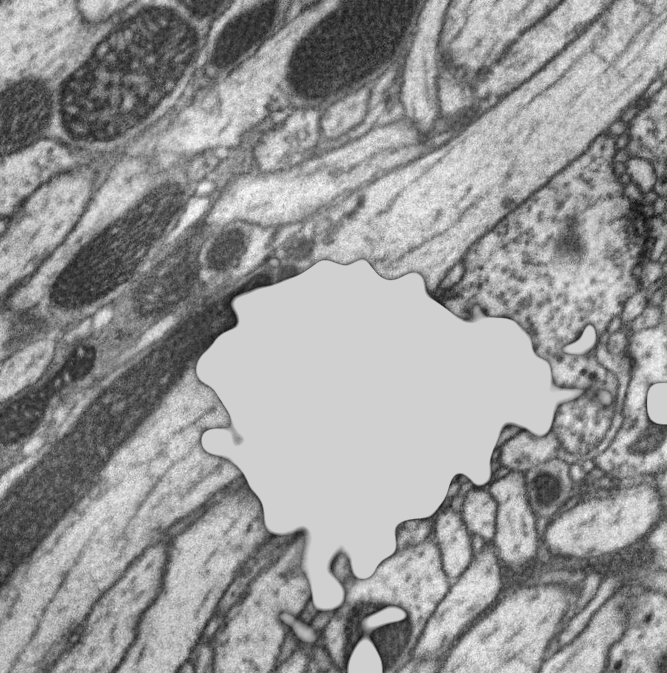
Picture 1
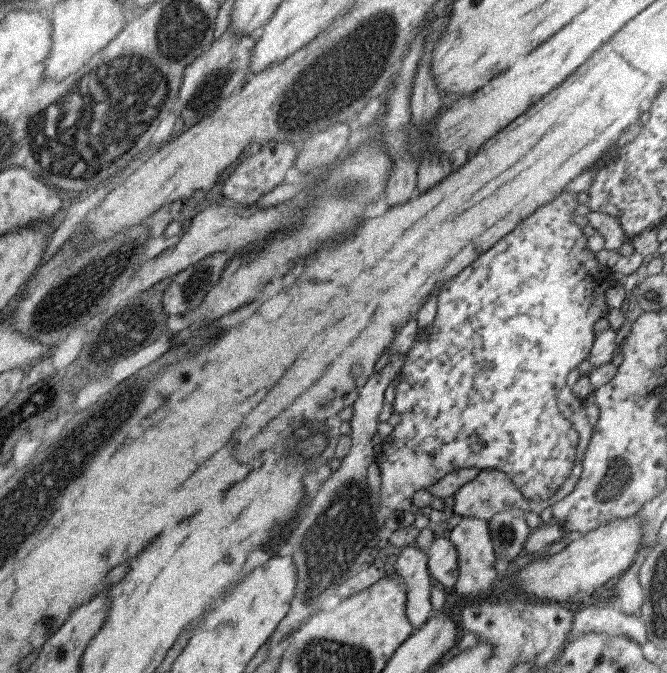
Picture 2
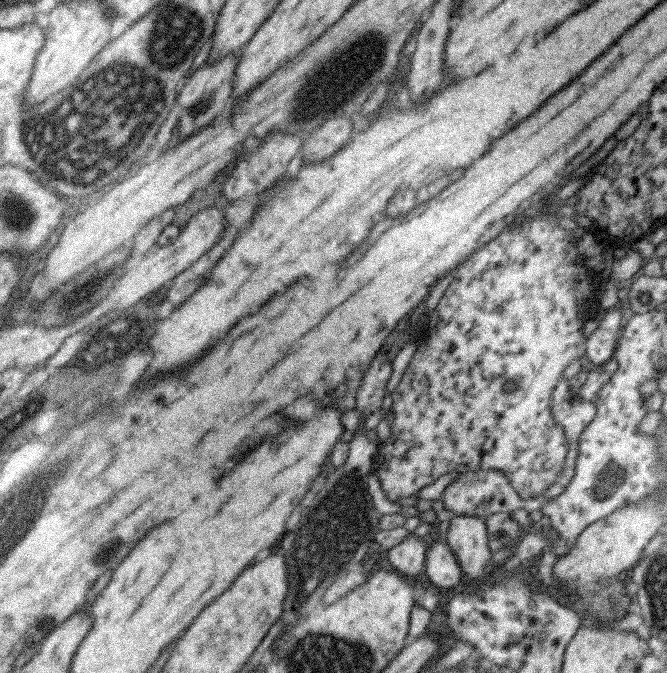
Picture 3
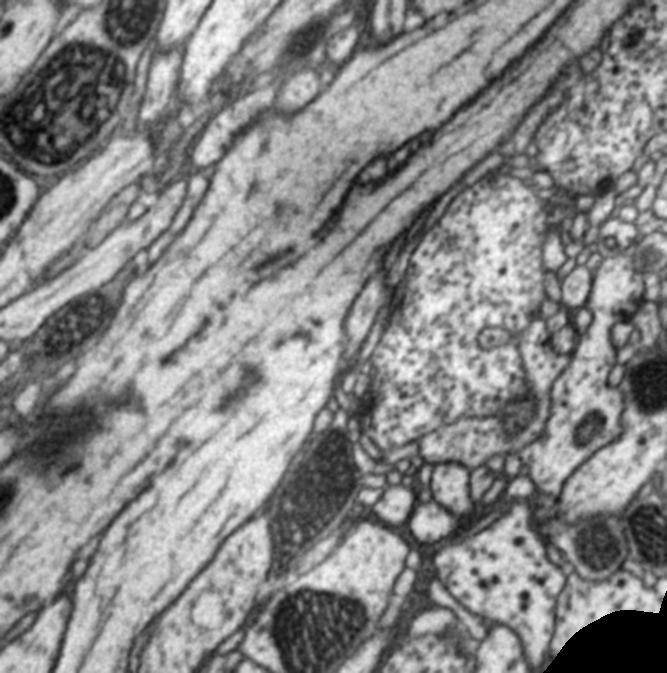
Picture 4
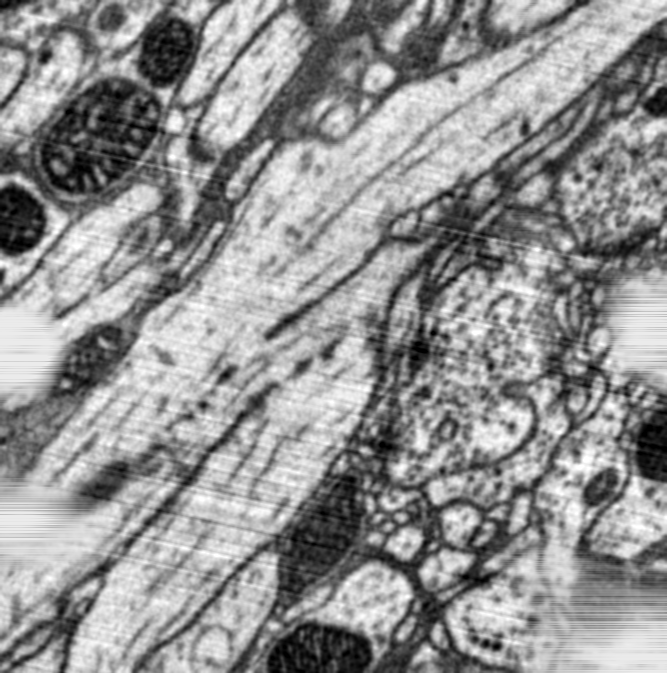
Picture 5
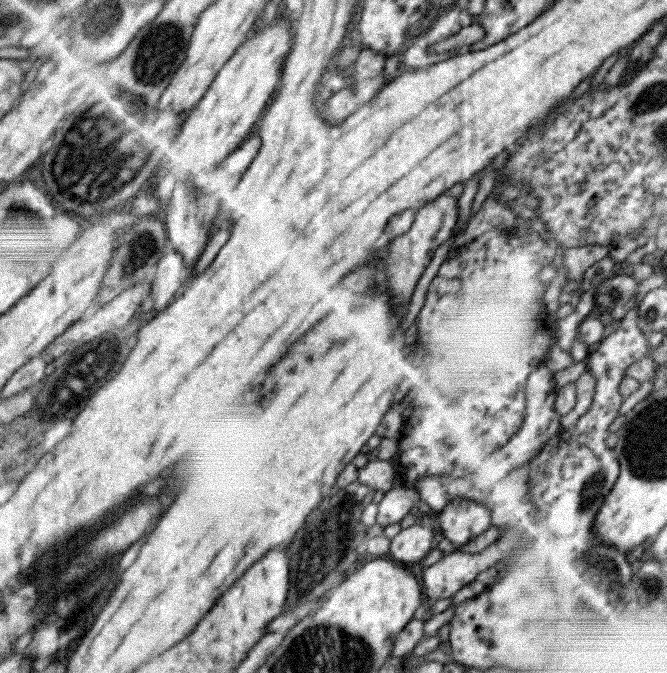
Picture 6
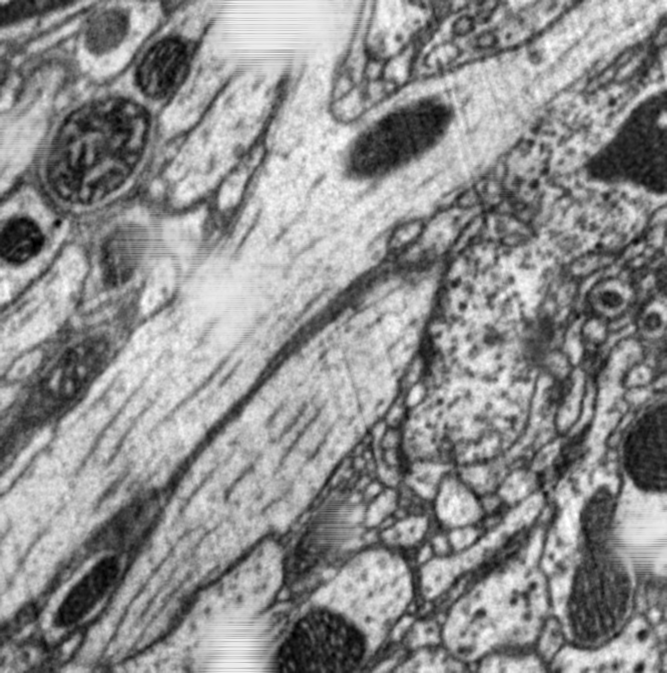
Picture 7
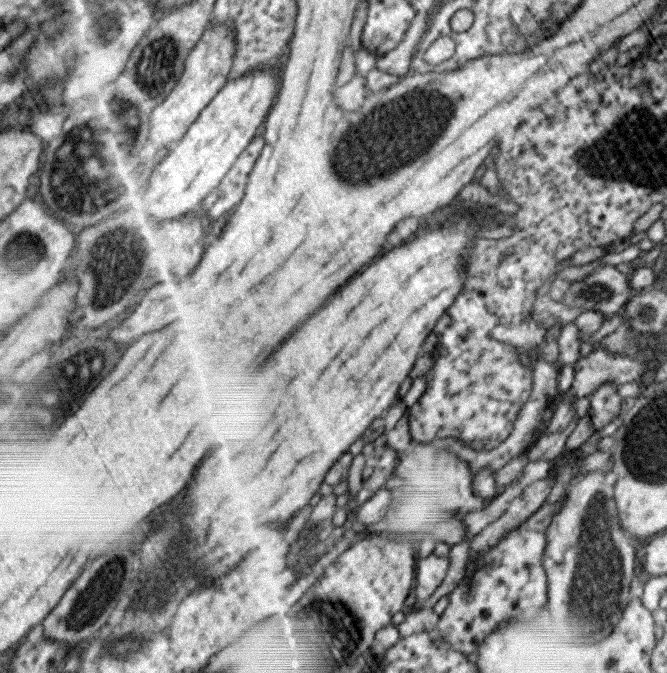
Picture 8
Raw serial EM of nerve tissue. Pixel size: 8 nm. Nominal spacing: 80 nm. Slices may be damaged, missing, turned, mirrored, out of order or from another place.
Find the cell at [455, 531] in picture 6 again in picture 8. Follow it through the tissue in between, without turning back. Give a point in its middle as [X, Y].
[452, 489]

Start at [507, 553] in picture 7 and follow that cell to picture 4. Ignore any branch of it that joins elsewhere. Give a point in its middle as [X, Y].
[503, 573]

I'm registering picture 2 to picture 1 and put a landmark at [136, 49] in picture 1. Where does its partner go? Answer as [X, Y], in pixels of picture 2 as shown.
[114, 82]

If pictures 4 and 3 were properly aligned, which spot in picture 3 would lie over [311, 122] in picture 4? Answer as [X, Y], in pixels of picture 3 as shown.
[343, 162]

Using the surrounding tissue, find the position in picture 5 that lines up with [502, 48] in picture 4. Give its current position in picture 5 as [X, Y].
[538, 99]

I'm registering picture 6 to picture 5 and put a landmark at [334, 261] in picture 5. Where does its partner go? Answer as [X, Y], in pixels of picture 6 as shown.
[327, 255]

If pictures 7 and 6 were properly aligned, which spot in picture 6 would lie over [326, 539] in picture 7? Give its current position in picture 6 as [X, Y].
[332, 545]

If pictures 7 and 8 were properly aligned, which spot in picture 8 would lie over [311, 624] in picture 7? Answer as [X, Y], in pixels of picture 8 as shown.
[308, 617]

